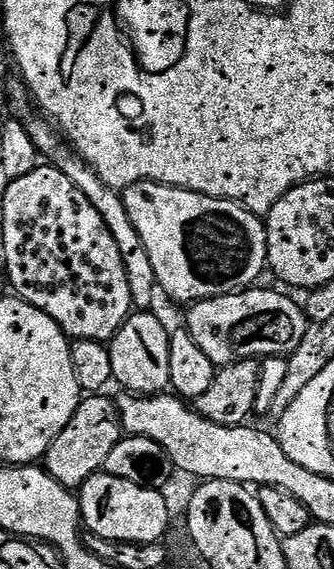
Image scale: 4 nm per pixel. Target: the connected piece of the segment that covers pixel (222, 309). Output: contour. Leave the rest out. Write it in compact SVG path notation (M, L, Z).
M252 287L243 293L225 295L217 299L205 299L194 302L187 313L185 328L189 335L193 335L193 343L209 355L215 366L232 365L238 361L254 361L264 357L287 357L301 347L301 339L305 339L307 330L307 315L302 304L299 305L291 297L278 293L275 289L259 289Z

